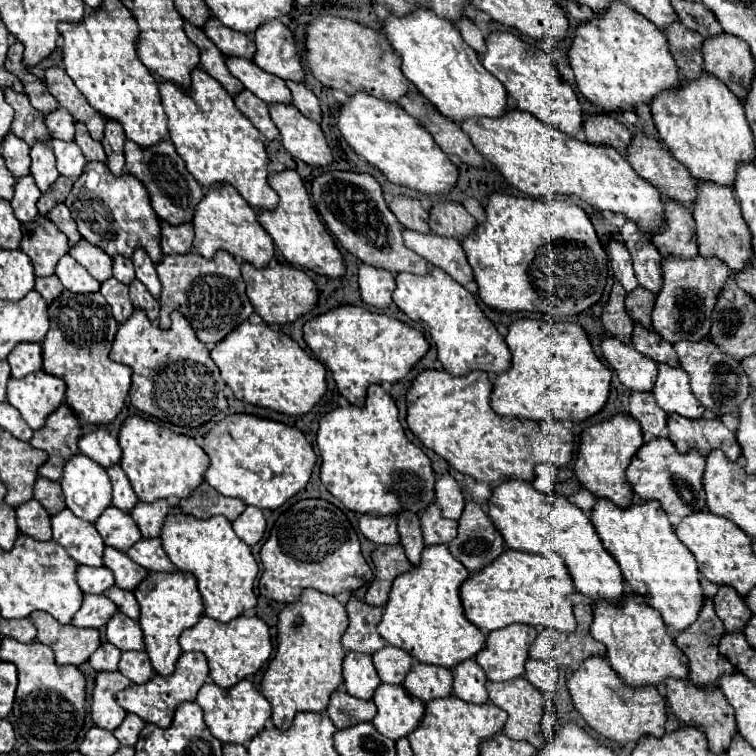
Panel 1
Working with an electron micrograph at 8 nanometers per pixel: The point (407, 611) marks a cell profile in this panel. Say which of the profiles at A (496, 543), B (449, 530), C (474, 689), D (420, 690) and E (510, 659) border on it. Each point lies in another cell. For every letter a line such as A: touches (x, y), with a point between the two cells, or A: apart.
A: touches (457, 560)
B: touches (437, 544)
C: touches (463, 661)
D: touches (432, 664)
E: touches (483, 648)

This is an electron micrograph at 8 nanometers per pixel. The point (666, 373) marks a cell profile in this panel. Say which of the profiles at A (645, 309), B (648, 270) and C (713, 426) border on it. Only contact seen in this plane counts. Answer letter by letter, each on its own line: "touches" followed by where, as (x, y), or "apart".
A: apart
B: apart
C: touches (685, 417)

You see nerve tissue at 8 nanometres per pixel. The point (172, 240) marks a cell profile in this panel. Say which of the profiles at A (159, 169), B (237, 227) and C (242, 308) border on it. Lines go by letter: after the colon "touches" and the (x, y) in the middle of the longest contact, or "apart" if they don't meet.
A: touches (174, 225)
B: touches (193, 238)
C: touches (177, 254)

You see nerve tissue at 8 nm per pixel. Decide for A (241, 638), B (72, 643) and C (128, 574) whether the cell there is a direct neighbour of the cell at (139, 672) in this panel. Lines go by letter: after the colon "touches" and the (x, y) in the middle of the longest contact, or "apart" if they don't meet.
A: apart
B: apart
C: apart

